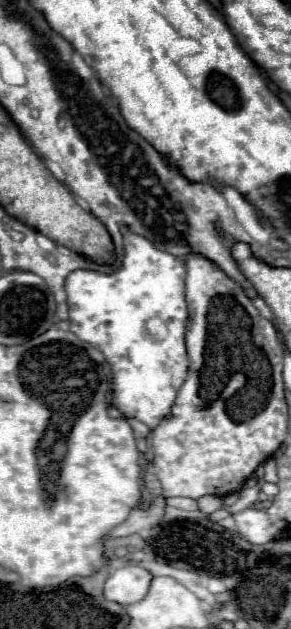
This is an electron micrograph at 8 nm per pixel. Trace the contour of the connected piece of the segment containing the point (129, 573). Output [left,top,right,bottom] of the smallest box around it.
[105,565,153,605]

